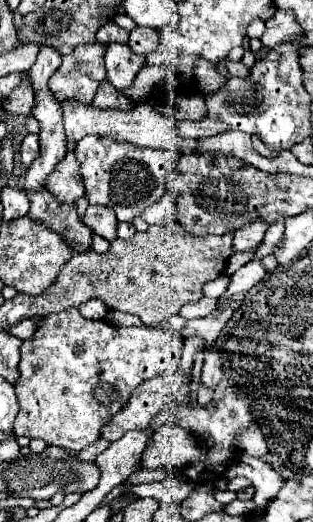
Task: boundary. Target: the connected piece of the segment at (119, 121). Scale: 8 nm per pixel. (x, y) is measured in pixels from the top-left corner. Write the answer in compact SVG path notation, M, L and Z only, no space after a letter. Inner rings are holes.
M64 100L58 102L62 108L64 116L64 130L68 140L82 140L86 134L96 134L104 138L112 138L116 142L130 142L136 146L148 146L148 148L162 148L162 150L192 150L196 148L196 140L184 140L178 136L176 124L172 118L156 112L148 104L138 104L138 110L134 114L122 114L120 110L110 110L110 108L96 108L96 106L86 106L76 100Z

